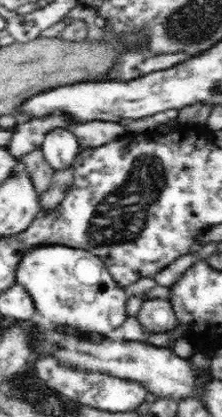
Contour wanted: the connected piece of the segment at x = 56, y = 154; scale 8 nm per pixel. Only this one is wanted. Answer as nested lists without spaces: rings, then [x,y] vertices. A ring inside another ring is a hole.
[[[55,128],[47,132],[41,145],[44,158],[57,170],[67,170],[74,166],[79,151],[79,142],[71,129]]]

